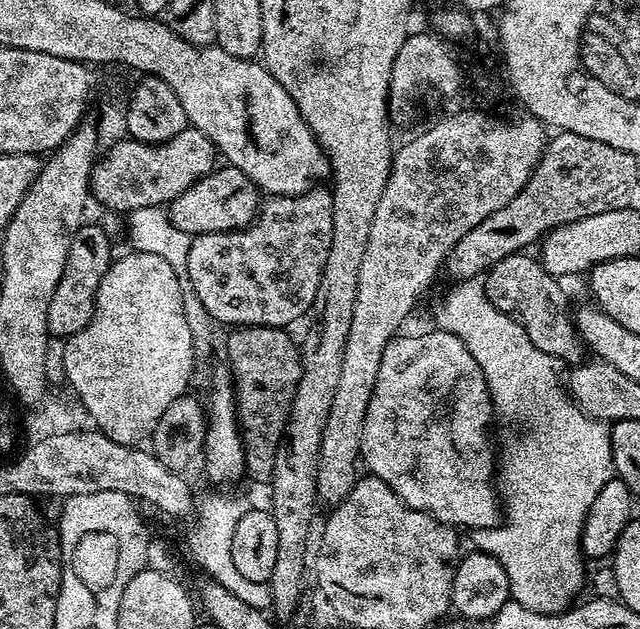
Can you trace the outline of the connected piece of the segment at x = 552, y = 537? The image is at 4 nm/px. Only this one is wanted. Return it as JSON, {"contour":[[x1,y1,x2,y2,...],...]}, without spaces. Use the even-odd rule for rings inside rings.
{"contour":[[462,279,455,285,458,286,447,291,446,298,443,299,442,306,438,309,437,328,456,335,456,339,460,339,460,343,464,343,464,347,468,347,468,351,472,351,472,359,476,359,476,363,480,363,480,367,484,371,484,379,490,388,490,402,494,405,495,414,500,418,500,421,502,417,502,421,506,425,518,425,518,433,507,435,506,446,500,449,500,456,496,461,496,492,504,506,504,520,495,525,493,529,473,530,473,548,479,553,492,555,492,559,496,559,496,563,500,563,500,567,504,567,504,575,508,575,510,580,510,595,516,603,520,603,528,611,536,611,537,613,564,613,575,604,576,598,574,596,581,591,582,585,584,589,588,581,588,568,586,569,585,565,587,562,584,560,582,551,584,519,589,515,592,503,596,503,596,495,600,495,604,483,608,483,615,476,612,447,610,446,610,425,605,421,597,421,596,418,589,417,571,399,569,392,564,388,563,378,561,376,558,378,558,368,560,368,558,358,540,351,540,347,536,347,536,343,532,343,532,339,528,339,528,335,518,318,500,311,490,302,486,294,485,284,481,280]]}

